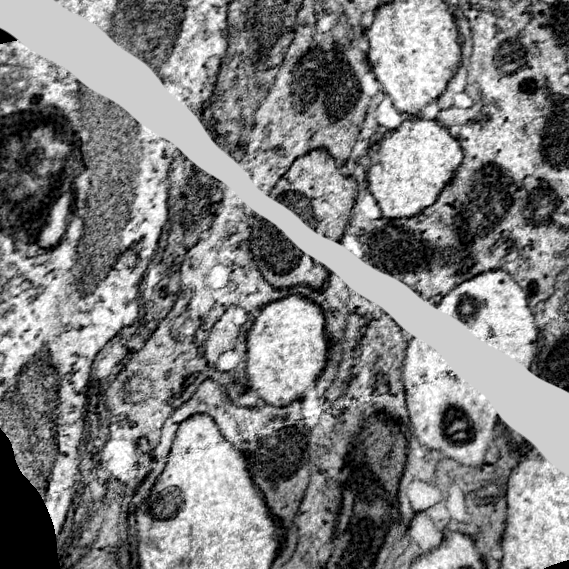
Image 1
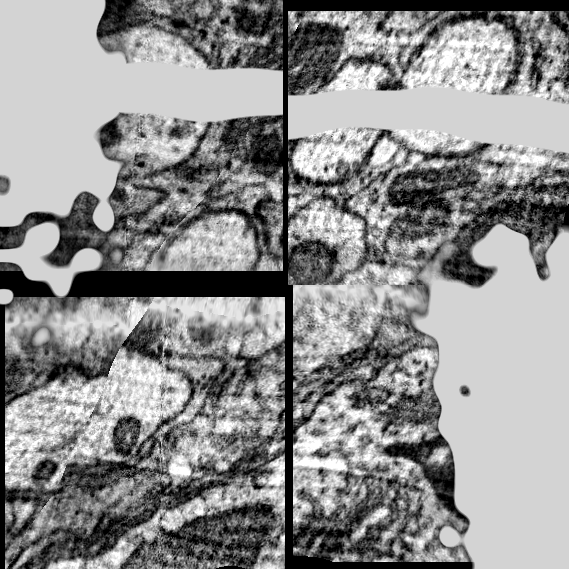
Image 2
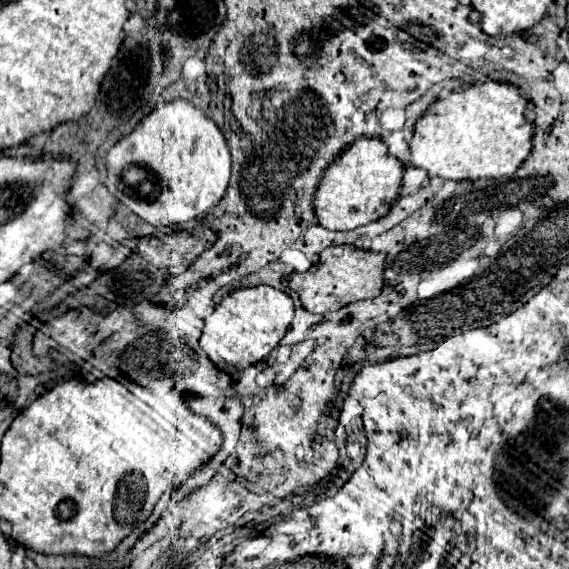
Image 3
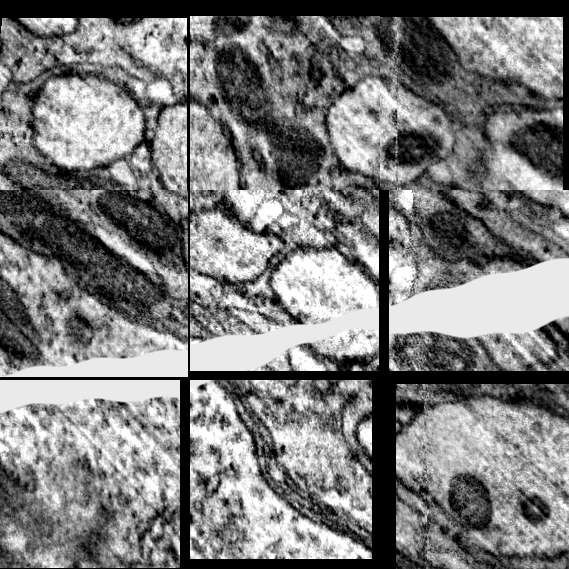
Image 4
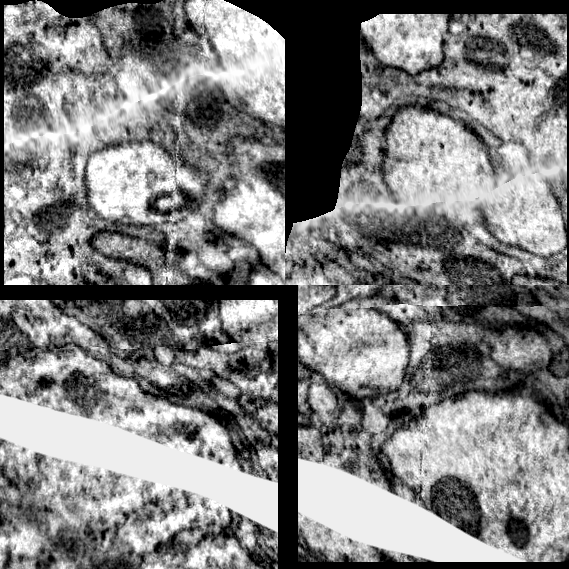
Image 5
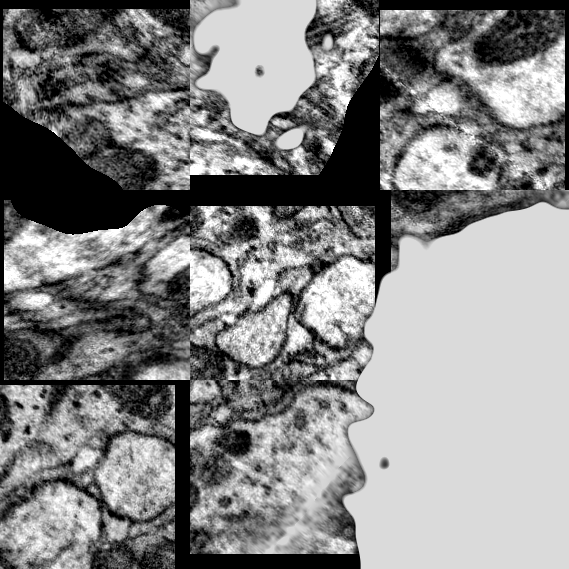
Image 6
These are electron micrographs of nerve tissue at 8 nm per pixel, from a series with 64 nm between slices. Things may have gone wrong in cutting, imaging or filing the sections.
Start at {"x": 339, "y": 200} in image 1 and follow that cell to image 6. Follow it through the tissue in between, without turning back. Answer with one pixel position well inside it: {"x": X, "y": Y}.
{"x": 260, "y": 338}

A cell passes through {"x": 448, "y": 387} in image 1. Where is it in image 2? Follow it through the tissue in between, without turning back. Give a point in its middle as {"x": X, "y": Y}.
{"x": 155, "y": 122}

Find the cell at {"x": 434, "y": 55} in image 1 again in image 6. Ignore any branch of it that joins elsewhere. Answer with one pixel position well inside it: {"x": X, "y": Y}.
{"x": 53, "y": 539}

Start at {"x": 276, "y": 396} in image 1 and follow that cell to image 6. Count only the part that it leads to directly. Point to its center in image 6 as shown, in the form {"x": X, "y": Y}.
{"x": 350, "y": 299}

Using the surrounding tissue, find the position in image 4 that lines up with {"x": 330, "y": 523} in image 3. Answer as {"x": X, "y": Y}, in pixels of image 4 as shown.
{"x": 320, "y": 545}

